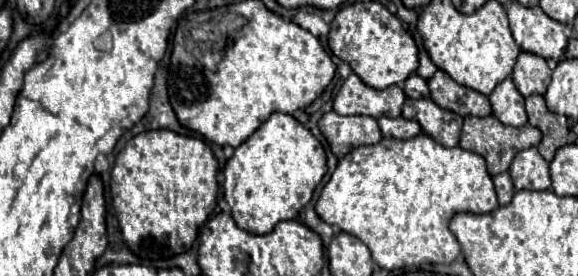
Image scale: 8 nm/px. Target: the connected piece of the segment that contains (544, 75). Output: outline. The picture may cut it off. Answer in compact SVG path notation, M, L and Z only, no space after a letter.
M521 52L513 70L513 82L523 96L545 94L551 82L551 68L547 66L545 58L531 52Z

